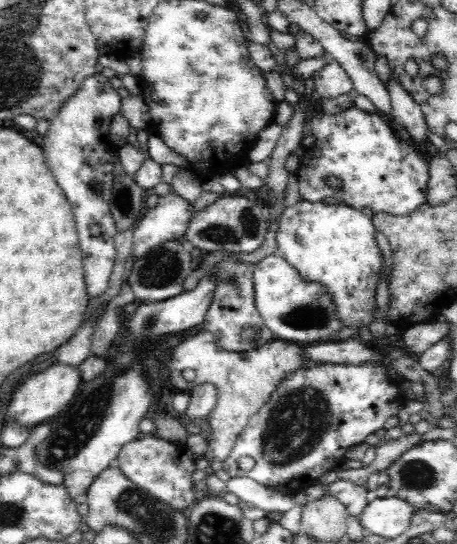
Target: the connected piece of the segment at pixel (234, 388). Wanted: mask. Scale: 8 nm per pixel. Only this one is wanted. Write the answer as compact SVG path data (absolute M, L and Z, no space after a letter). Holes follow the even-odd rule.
M202 330L180 341L166 355L170 373L168 380L176 386L176 390L191 391L204 383L212 383L216 387L215 406L205 419L210 424L210 436L207 438L207 450L202 455L203 458L210 463L228 458L238 435L246 428L250 417L270 400L277 384L296 370L304 370L309 365L306 362L312 362L309 358L303 358L302 347L304 345L273 338L251 351L235 353L222 348L209 330ZM185 370L193 370L196 373L192 382L183 378L182 372Z

